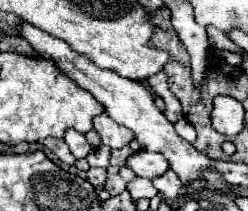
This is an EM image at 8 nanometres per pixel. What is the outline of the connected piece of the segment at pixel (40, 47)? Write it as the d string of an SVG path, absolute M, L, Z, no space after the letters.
M24 23L20 27L20 35L38 51L42 53L44 57L50 57L54 59L54 63L58 65L60 71L64 71L78 87L90 91L96 101L100 105L106 107L106 113L122 123L124 127L128 127L130 131L134 131L134 137L138 139L140 147L146 149L146 151L160 151L168 163L170 163L170 169L182 179L182 183L188 183L188 181L196 181L198 179L198 171L202 169L204 171L204 179L208 181L208 189L228 189L228 183L216 173L216 171L210 171L210 159L196 151L192 147L192 143L188 143L186 139L182 139L176 129L174 129L174 123L170 123L164 113L154 105L154 93L148 91L148 87L142 83L142 81L130 81L130 79L122 79L120 75L114 75L114 71L106 71L106 69L100 69L98 65L90 63L90 59L86 59L84 55L78 55L66 41L58 39L58 37L52 37L44 31L38 31L34 25L30 23Z

